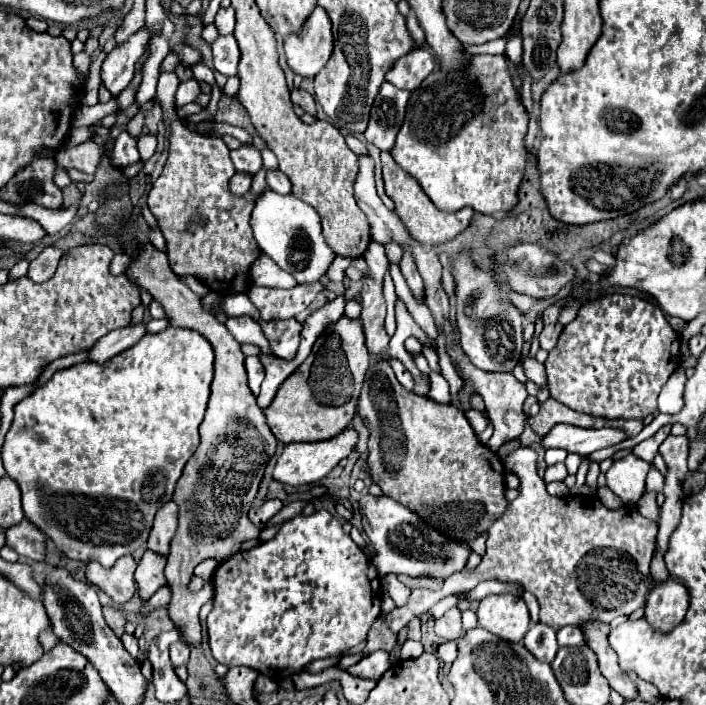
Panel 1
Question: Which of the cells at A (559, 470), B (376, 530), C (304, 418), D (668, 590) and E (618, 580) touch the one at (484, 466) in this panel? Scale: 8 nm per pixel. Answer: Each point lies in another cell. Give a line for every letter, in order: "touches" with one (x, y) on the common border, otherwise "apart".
A: apart
B: touches (424, 520)
C: touches (361, 387)
D: apart
E: touches (499, 517)

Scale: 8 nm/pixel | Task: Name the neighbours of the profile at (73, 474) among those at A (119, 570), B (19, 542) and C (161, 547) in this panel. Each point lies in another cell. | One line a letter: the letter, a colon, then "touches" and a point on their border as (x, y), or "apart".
A: touches (111, 565)
B: touches (36, 526)
C: touches (153, 521)

